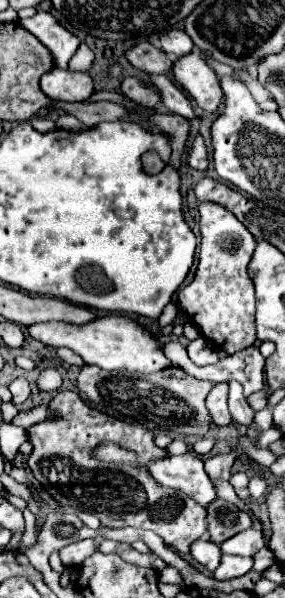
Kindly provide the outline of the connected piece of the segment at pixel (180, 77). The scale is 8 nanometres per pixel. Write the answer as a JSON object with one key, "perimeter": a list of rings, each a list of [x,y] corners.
{"perimeter":[[[191,52],[177,58],[173,64],[173,74],[183,90],[187,90],[205,112],[215,112],[219,108],[223,100],[219,78],[201,54]]]}

